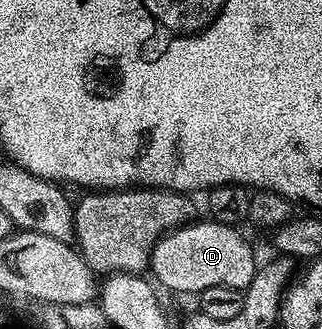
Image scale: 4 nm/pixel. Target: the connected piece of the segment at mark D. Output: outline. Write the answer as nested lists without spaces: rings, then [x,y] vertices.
[[[212,219],[201,220],[182,225],[157,240],[151,258],[151,273],[157,276],[156,284],[162,290],[165,288],[173,293],[192,295],[207,291],[207,287],[248,289],[259,268],[259,261],[253,258],[253,249],[248,239],[241,234],[242,230]]]

